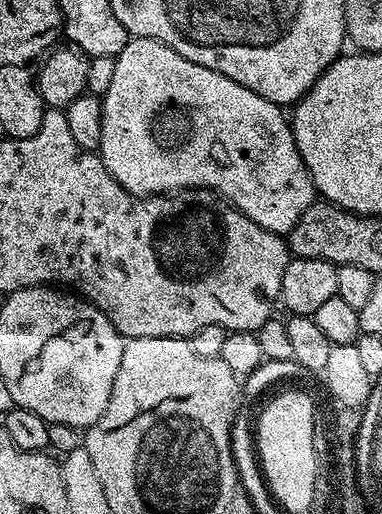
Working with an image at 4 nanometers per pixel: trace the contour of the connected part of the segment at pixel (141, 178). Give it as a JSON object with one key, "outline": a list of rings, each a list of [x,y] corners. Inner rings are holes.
{"outline":[[[140,36],[128,39],[125,50],[121,50],[121,54],[115,57],[113,82],[101,99],[103,101],[101,146],[97,150],[97,155],[103,159],[103,165],[107,167],[109,174],[113,174],[116,182],[135,196],[162,196],[172,192],[182,192],[189,188],[209,188],[235,205],[235,209],[241,214],[257,222],[257,226],[280,234],[289,233],[294,224],[305,214],[306,208],[317,200],[315,183],[299,157],[297,142],[291,132],[291,125],[284,109],[278,104],[269,102],[269,98],[261,98],[261,94],[253,94],[253,90],[241,86],[241,82],[233,82],[233,78],[225,78],[225,74],[217,70],[209,70],[209,66],[189,62],[189,58],[177,54],[177,50],[165,46],[160,40],[150,40]]]}

